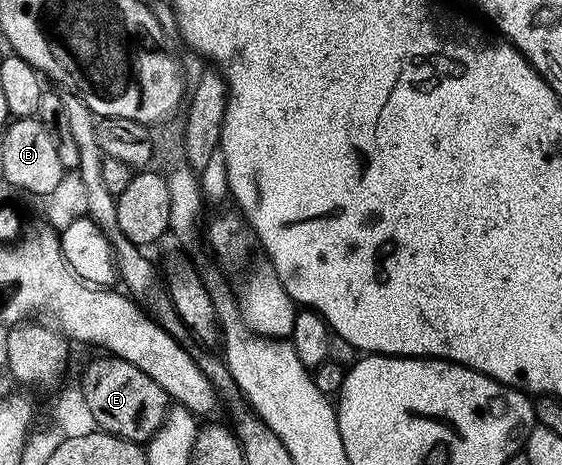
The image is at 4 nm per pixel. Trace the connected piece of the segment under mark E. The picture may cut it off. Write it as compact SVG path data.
M103 357L94 359L78 381L78 387L86 396L87 406L94 412L97 427L126 441L147 443L168 415L170 399L167 392L150 380L142 368L121 358Z

